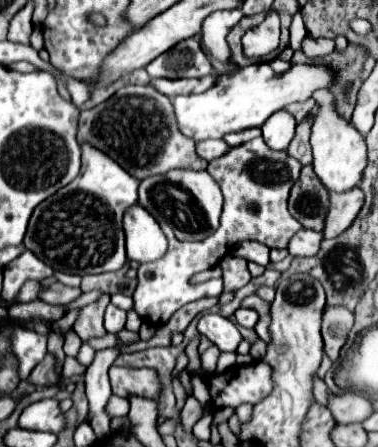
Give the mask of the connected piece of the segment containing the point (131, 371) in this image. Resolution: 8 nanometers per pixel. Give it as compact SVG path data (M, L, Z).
M111 366L109 372L113 394L117 396L145 396L155 398L161 392L161 384L157 378L157 372L151 368L123 368L123 366Z

